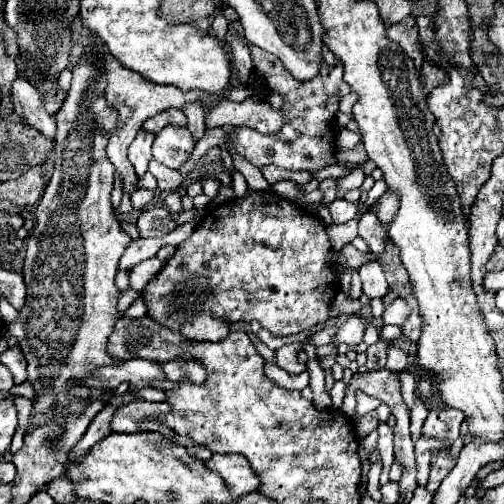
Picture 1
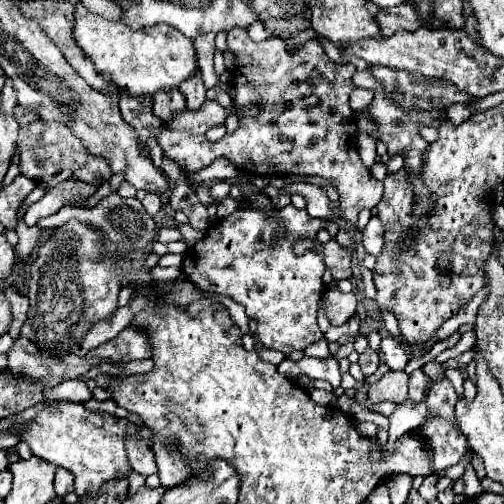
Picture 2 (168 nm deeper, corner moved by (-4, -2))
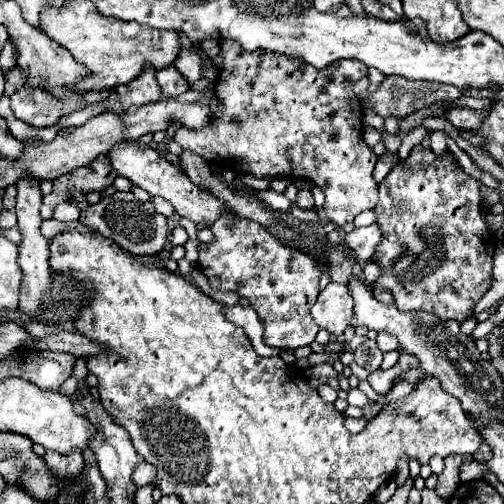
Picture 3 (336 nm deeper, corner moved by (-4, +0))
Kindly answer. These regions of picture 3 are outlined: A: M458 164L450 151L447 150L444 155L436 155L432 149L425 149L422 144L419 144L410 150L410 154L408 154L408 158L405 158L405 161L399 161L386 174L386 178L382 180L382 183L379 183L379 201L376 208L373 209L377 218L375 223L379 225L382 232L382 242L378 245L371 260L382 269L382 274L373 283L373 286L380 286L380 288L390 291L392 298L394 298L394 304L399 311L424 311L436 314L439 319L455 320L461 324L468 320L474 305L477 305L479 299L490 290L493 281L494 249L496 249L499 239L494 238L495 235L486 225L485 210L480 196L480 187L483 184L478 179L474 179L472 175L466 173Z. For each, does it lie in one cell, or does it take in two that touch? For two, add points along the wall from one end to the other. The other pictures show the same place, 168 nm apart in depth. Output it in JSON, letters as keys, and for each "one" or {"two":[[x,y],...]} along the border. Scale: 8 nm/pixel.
{"A":"one"}

